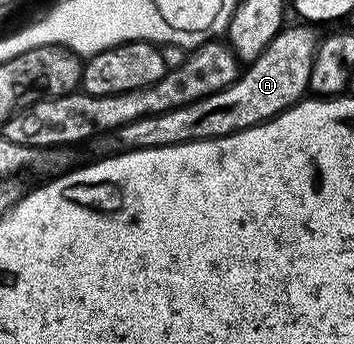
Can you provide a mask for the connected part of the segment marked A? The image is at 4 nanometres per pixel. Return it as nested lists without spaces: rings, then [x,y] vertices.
[[[291,25],[285,26],[278,34],[274,37],[274,41],[270,41],[270,45],[266,45],[266,49],[262,49],[262,53],[253,61],[253,63],[247,64],[241,70],[240,76],[233,83],[231,83],[226,89],[222,89],[218,93],[214,93],[210,97],[205,99],[199,99],[194,101],[190,105],[182,105],[178,109],[170,109],[170,113],[158,113],[154,117],[138,117],[138,121],[130,121],[126,125],[119,127],[114,132],[114,139],[116,139],[117,148],[123,149],[124,151],[145,151],[146,149],[154,149],[155,147],[177,147],[179,143],[196,143],[200,139],[221,139],[227,135],[233,135],[238,133],[242,129],[250,129],[254,125],[259,123],[265,123],[270,121],[275,115],[281,115],[286,109],[290,109],[295,103],[300,102],[301,99],[305,98],[306,92],[308,91],[308,82],[310,81],[310,69],[312,68],[312,62],[314,61],[314,53],[316,52],[316,44],[318,42],[318,35],[315,35],[313,28],[308,25],[300,25],[304,27],[291,27]]]

